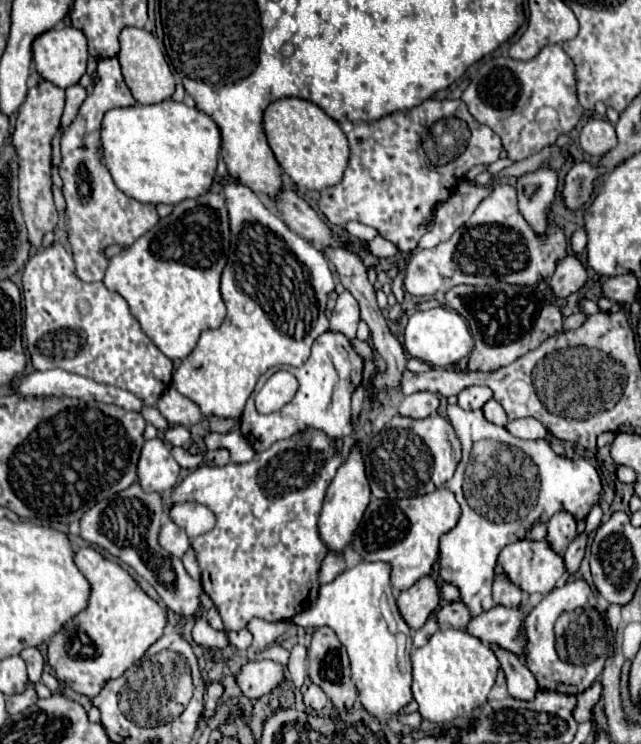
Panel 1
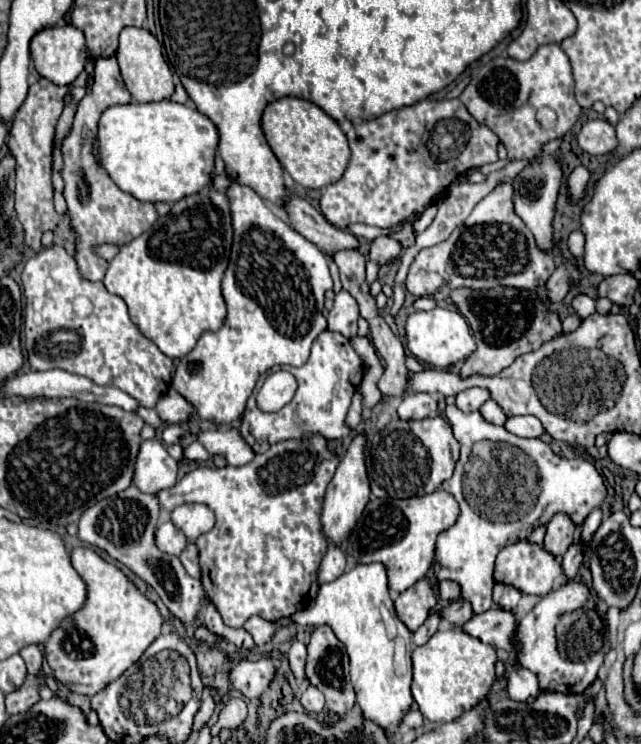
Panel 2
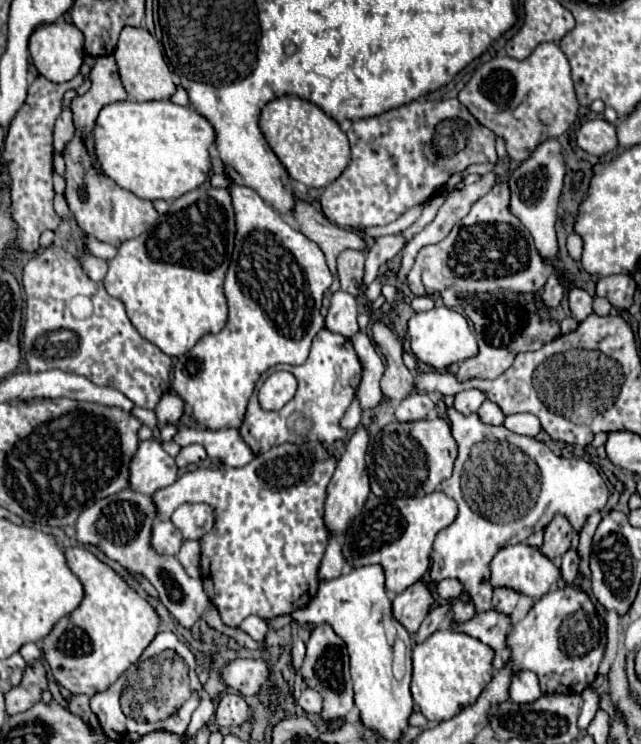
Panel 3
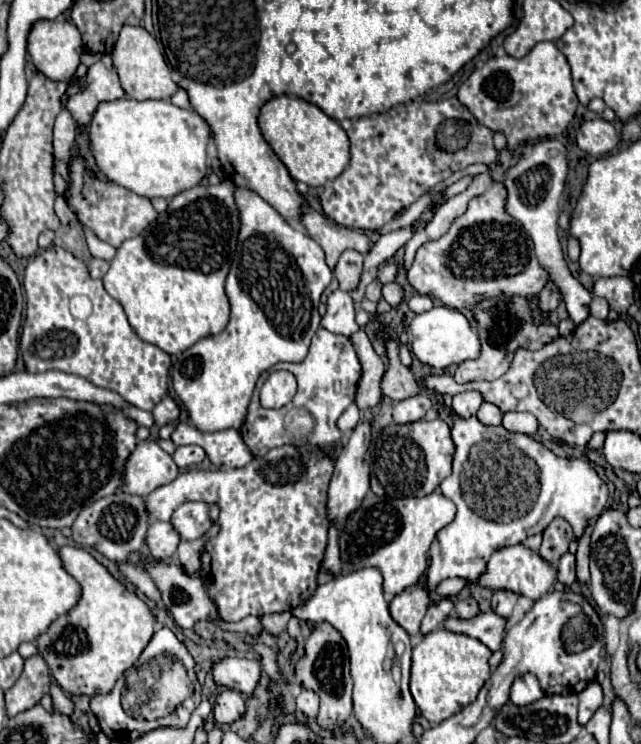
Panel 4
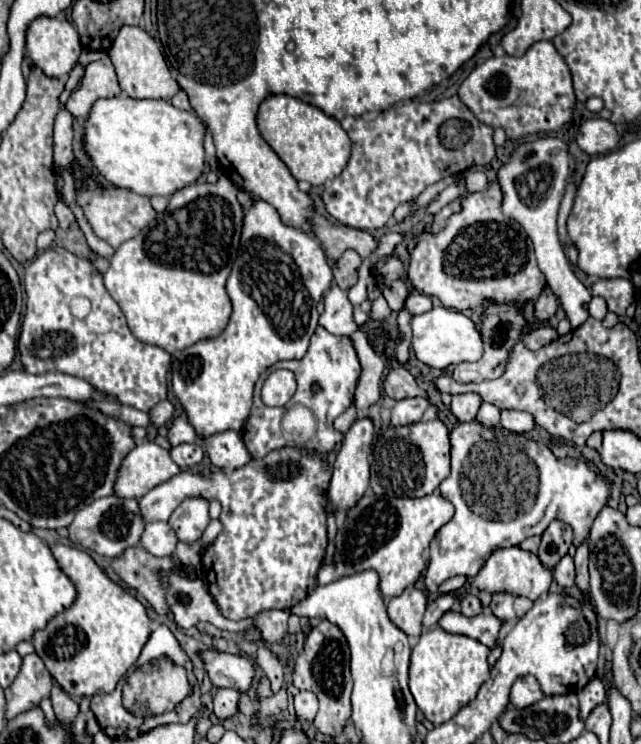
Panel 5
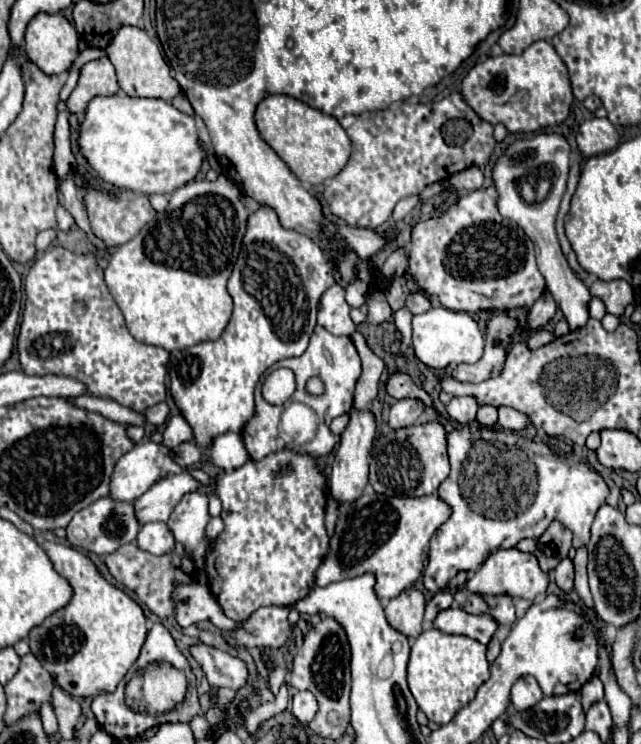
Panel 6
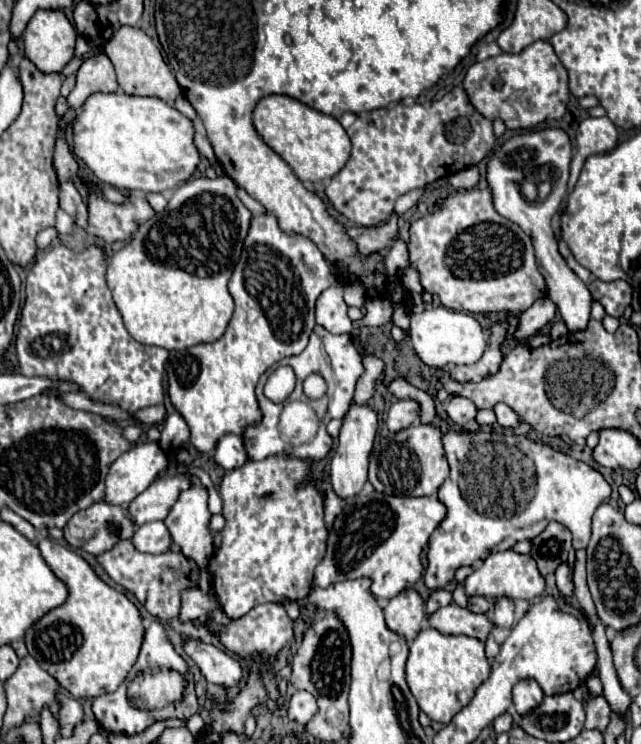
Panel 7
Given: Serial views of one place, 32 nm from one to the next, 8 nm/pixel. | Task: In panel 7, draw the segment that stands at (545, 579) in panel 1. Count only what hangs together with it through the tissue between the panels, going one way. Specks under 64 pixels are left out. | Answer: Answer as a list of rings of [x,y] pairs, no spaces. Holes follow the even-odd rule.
[[[514,550],[492,552],[464,582],[464,590],[468,596],[486,596],[486,598],[508,596],[512,600],[516,598],[534,600],[544,592],[544,588],[546,588],[546,580],[544,576],[540,576],[540,570],[536,568],[536,560],[532,560],[530,554],[518,554]]]

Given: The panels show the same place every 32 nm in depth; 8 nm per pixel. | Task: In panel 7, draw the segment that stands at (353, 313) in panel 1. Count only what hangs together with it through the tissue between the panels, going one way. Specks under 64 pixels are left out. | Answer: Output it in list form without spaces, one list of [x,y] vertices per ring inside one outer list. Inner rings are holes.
[[[334,284],[320,294],[316,302],[316,324],[324,326],[332,334],[350,334],[354,330],[352,320],[348,318],[342,284]]]

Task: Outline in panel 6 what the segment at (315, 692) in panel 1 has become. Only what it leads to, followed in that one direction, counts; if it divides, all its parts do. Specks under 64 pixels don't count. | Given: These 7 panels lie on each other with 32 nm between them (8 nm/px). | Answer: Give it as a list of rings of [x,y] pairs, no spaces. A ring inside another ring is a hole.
[[[296,692],[292,698],[292,714],[298,718],[300,724],[310,722],[318,712],[318,702],[312,692]]]

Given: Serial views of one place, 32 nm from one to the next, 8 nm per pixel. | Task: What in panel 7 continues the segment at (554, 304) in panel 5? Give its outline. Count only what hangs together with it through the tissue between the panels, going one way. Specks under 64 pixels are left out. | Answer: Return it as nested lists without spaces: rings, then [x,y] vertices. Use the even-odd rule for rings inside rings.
[[[544,296],[544,300],[536,300],[536,304],[532,304],[526,312],[522,312],[520,324],[516,328],[516,338],[524,340],[540,332],[554,318],[554,314],[556,314],[556,306],[548,296]]]

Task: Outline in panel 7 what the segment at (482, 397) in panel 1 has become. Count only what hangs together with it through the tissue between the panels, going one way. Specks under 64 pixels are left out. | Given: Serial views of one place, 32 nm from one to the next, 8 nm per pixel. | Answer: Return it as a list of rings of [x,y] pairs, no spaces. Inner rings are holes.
[[[454,396],[450,402],[446,402],[446,412],[452,422],[456,422],[458,426],[466,426],[476,416],[476,404],[472,404],[472,400],[468,398]]]

